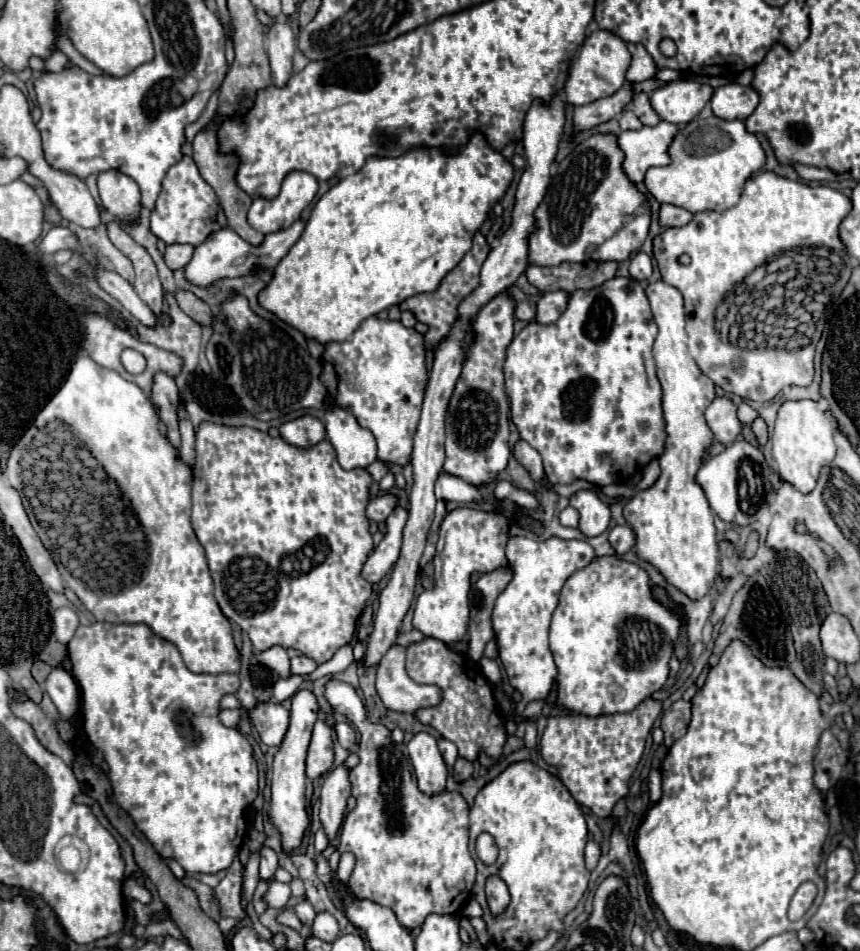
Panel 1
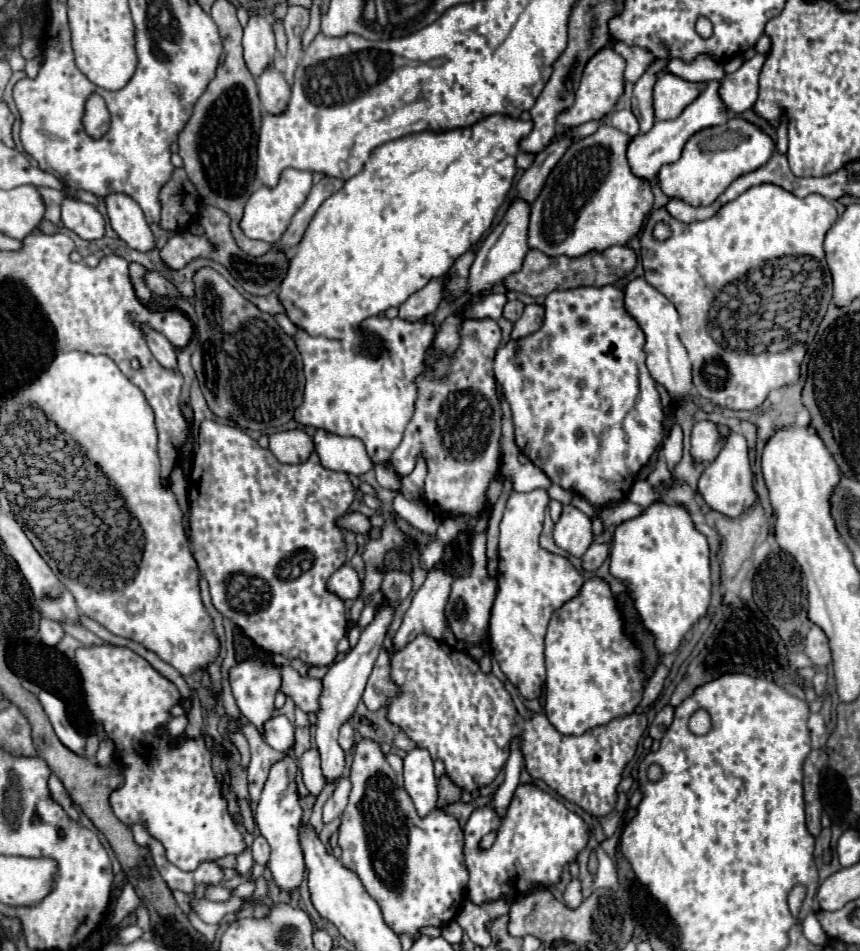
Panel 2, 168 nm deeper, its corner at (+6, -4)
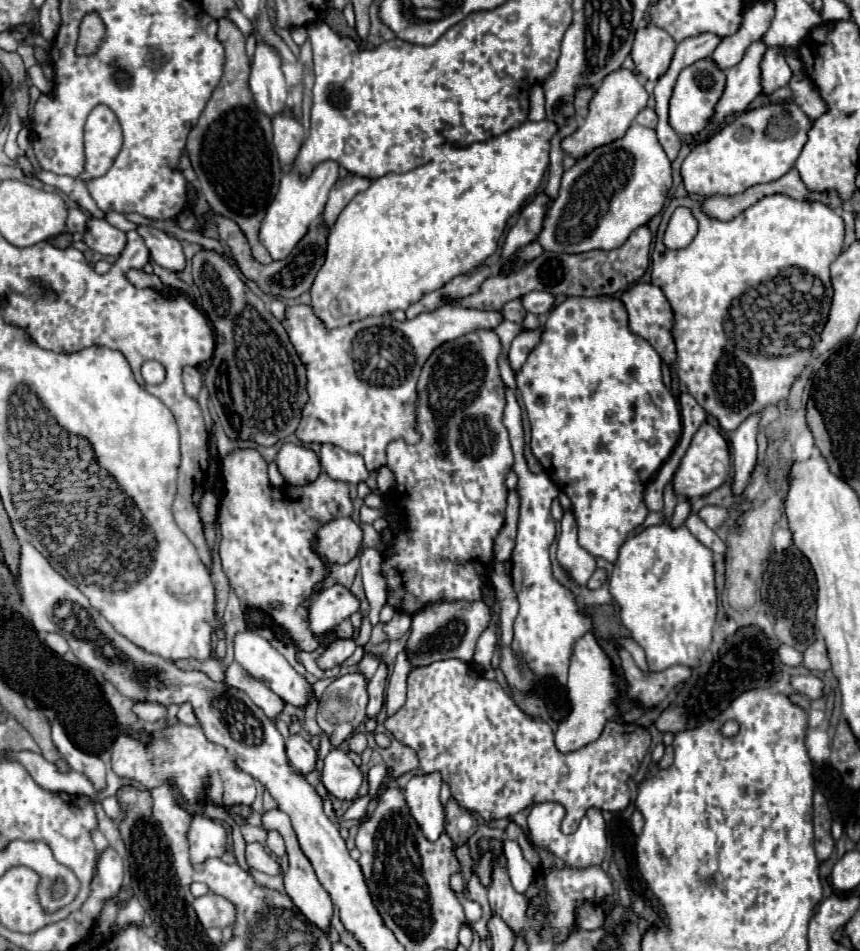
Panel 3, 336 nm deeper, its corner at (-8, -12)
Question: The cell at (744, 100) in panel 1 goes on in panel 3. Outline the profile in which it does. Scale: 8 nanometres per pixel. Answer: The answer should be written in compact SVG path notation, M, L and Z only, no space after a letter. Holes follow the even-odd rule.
M768 48L762 58L762 94L772 94L774 90L786 86L792 78L792 70L788 70L786 58L780 54L780 48Z

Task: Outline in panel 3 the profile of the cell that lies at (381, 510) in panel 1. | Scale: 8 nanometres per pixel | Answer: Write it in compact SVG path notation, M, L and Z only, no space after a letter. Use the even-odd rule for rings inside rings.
M338 518L320 528L318 552L334 564L346 564L362 550L362 528L352 518Z

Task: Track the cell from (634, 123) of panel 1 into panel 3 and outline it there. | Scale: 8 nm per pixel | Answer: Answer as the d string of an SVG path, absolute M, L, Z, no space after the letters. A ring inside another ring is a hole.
M644 108L638 116L636 116L636 122L640 126L646 126L646 128L656 128L656 122L658 122L658 116L652 108Z

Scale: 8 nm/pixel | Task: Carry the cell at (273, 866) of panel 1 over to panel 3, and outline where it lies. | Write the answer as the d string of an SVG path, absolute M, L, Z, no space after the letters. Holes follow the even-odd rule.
M268 832L268 848L278 856L282 858L286 852L284 852L284 840L278 832Z

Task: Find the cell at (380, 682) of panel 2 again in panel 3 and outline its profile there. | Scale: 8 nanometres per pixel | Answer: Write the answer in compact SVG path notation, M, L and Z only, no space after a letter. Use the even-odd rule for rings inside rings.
M382 662L376 670L376 674L370 678L368 682L368 694L370 694L370 702L366 708L366 714L370 718L376 718L378 712L384 708L384 690L386 690L386 680L388 680L388 666Z

